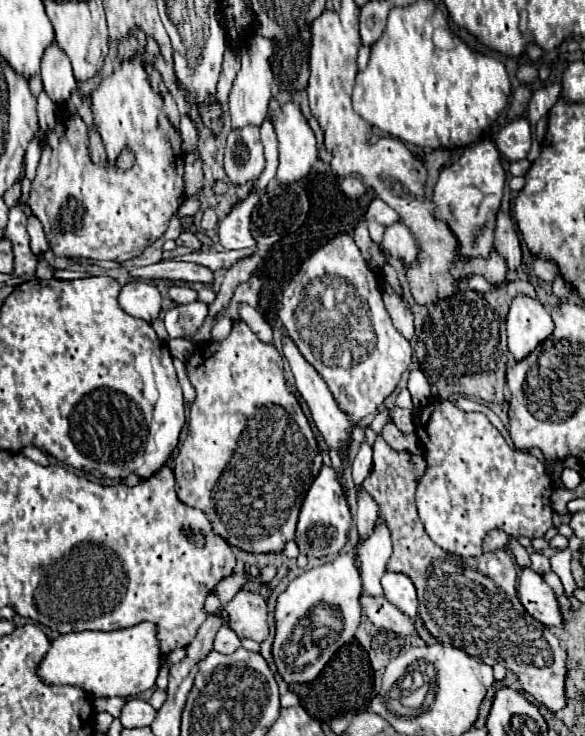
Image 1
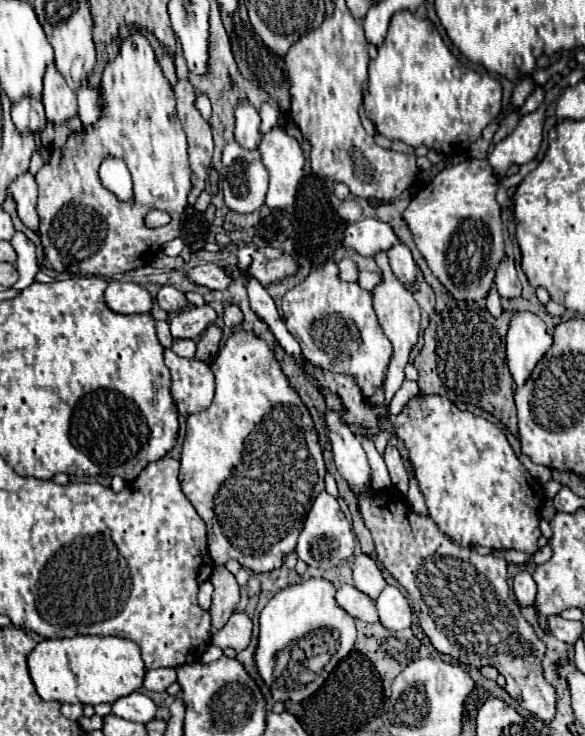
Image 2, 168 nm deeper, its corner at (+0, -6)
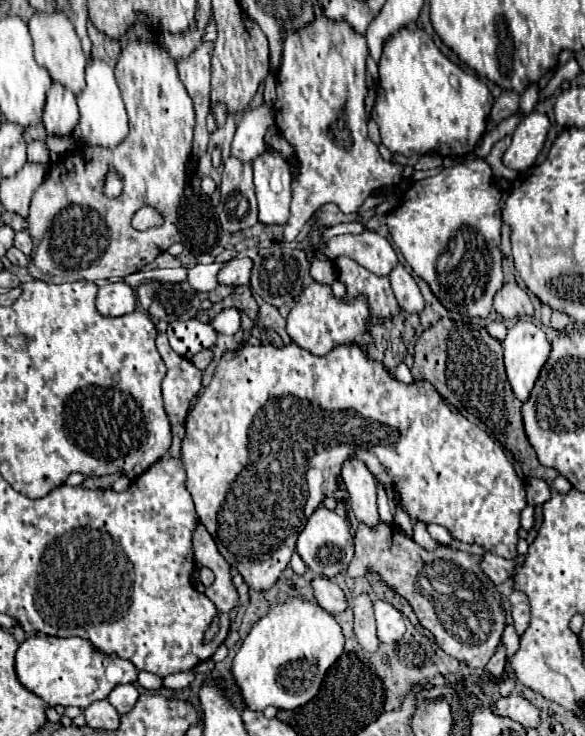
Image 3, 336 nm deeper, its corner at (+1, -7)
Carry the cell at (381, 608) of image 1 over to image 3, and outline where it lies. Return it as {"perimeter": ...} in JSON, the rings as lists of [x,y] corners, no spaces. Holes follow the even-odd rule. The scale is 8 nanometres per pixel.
{"perimeter":[[[325,577],[311,579],[311,587],[313,587],[317,603],[329,613],[339,613],[349,605],[343,591],[339,589],[339,585],[335,585],[333,581],[329,581]]]}

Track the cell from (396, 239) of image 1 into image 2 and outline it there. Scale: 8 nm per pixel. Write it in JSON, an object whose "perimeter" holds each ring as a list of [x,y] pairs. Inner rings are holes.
{"perimeter":[[[398,240],[388,250],[388,258],[390,258],[390,266],[392,266],[394,276],[408,288],[416,280],[416,270],[418,270],[410,248],[402,240]]]}

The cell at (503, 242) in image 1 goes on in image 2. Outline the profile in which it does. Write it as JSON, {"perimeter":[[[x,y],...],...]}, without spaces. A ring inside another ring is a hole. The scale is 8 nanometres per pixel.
{"perimeter":[[[510,256],[502,258],[502,262],[498,264],[498,270],[496,270],[494,284],[496,284],[496,290],[500,292],[502,298],[516,298],[516,296],[520,296],[522,286],[520,286],[518,274],[516,274],[514,258],[510,258]]]}

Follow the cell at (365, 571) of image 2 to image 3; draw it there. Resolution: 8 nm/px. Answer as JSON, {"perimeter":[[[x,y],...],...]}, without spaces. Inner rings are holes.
{"perimeter":[[[359,595],[353,599],[353,613],[355,613],[355,623],[353,623],[353,631],[355,631],[355,639],[357,643],[373,653],[379,647],[379,639],[375,635],[375,617],[373,617],[373,607],[371,607],[371,597],[369,595]]]}

